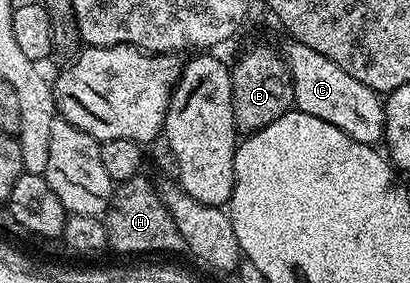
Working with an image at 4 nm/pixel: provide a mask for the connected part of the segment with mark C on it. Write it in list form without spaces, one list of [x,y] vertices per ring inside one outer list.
[[[288,40],[285,43],[282,57],[292,77],[295,109],[318,116],[318,120],[326,120],[326,124],[334,124],[334,128],[367,146],[383,143],[386,124],[384,98],[362,84],[362,80],[354,80],[350,72],[342,72],[342,68],[338,68],[334,60],[326,60],[322,52],[314,52],[314,48],[306,48],[306,44],[301,42]]]

